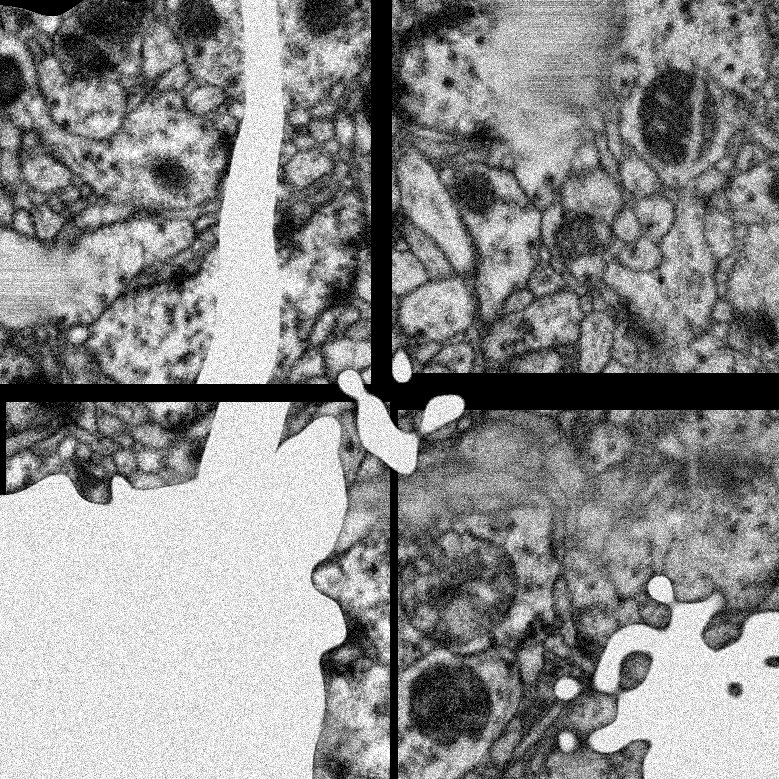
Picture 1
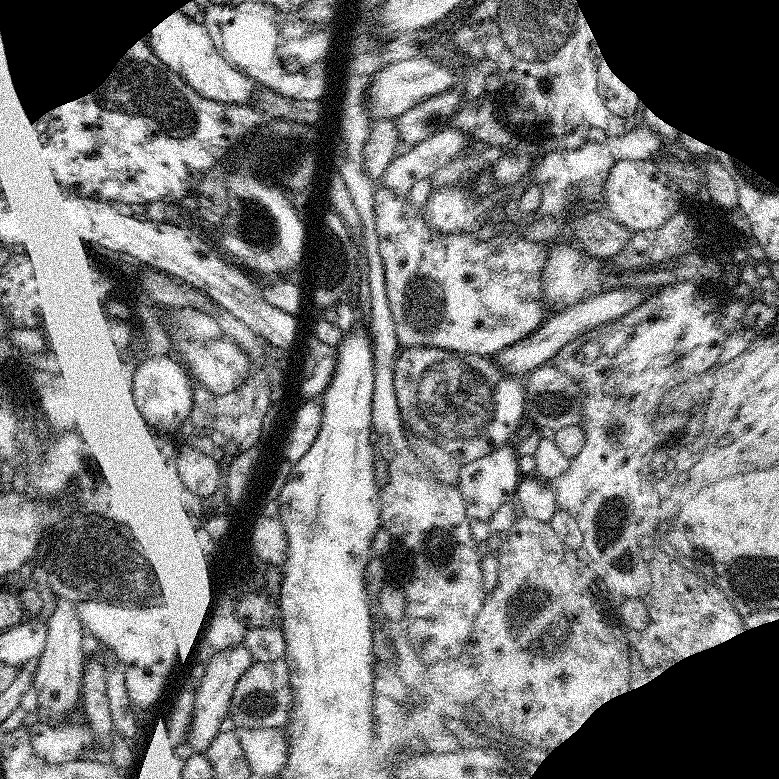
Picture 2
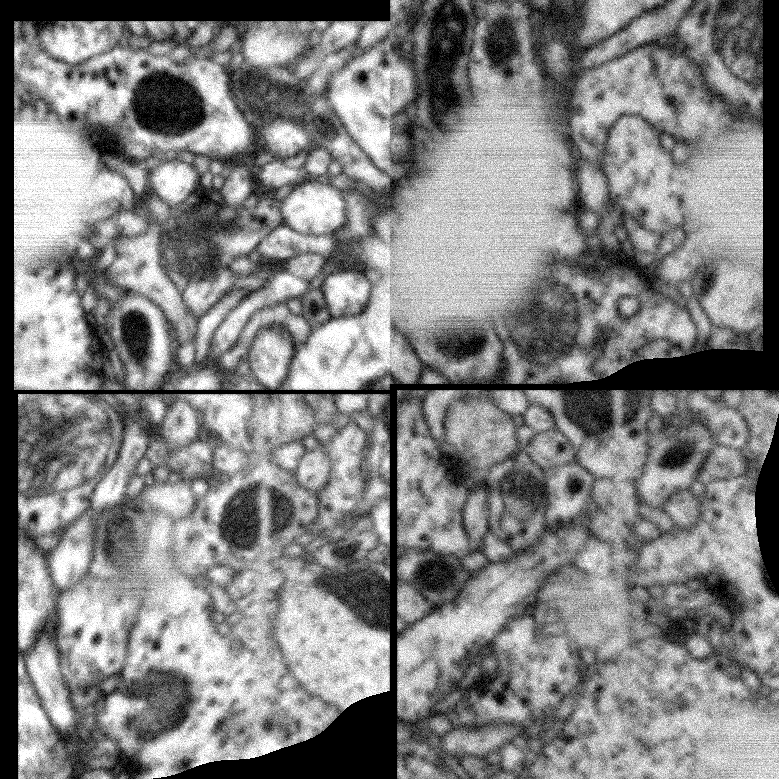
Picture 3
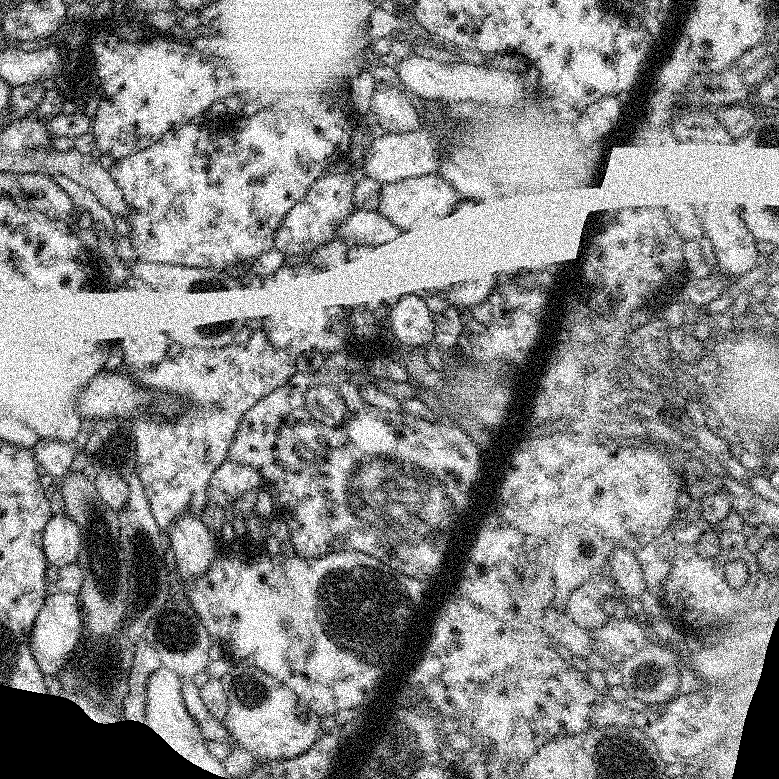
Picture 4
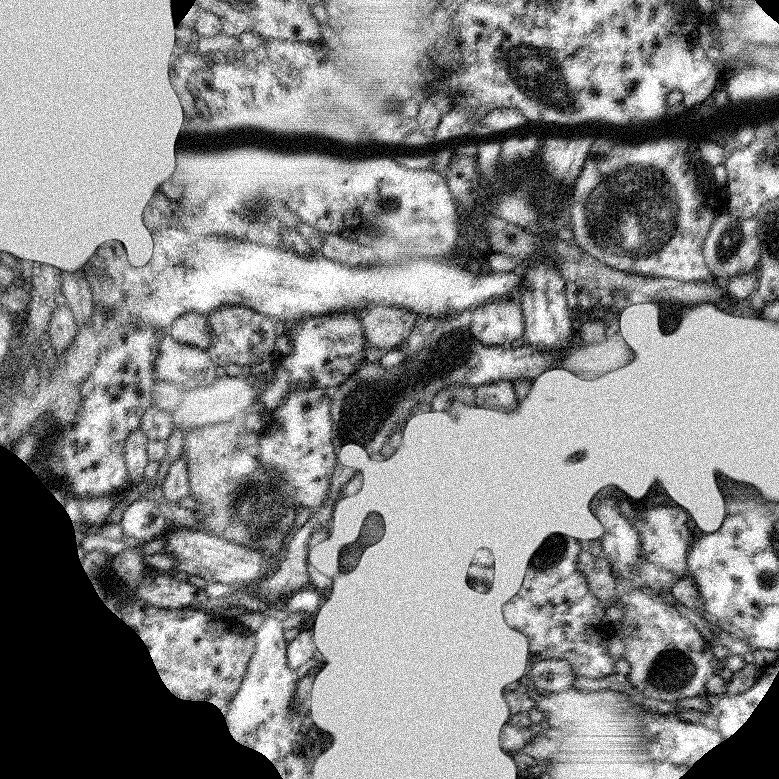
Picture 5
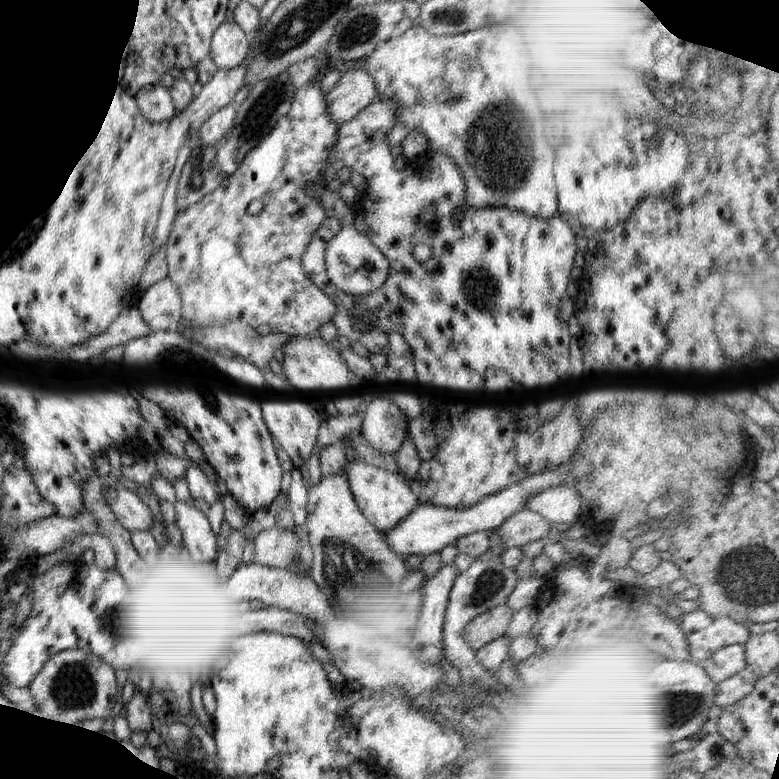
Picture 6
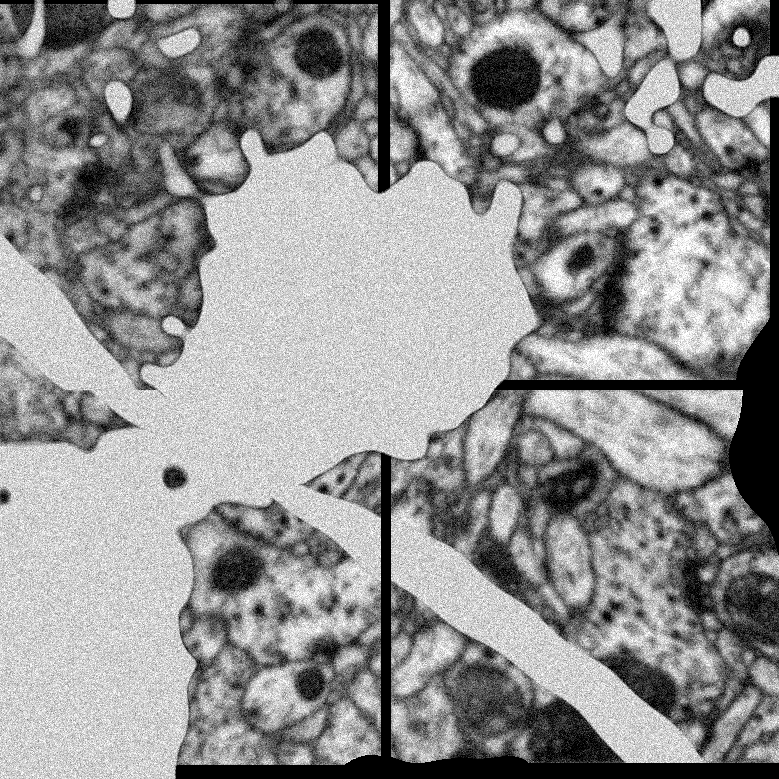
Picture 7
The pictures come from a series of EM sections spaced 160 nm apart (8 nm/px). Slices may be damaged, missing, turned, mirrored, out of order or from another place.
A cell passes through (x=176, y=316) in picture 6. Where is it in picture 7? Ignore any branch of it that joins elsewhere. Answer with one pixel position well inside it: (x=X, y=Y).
(x=489, y=433)

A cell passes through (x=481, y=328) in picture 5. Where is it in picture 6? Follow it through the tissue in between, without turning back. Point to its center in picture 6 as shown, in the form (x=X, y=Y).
(x=384, y=425)

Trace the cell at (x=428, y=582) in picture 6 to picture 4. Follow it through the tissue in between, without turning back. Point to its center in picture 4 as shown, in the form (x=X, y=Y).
(x=602, y=117)

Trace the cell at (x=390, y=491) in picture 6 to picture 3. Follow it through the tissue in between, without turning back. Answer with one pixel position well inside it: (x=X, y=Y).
(x=312, y=208)

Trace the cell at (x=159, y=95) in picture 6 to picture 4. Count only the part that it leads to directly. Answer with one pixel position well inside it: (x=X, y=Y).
(x=6, y=428)

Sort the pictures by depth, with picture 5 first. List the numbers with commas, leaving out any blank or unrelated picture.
5, 2, 3, 7, 1, 4, 6

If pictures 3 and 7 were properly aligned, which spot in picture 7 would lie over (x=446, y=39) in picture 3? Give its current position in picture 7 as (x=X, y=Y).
(x=604, y=396)

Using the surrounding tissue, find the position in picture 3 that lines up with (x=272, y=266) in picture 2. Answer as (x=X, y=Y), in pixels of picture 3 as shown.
(x=160, y=352)

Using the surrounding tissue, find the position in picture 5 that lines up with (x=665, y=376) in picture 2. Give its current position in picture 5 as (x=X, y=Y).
(x=594, y=38)

